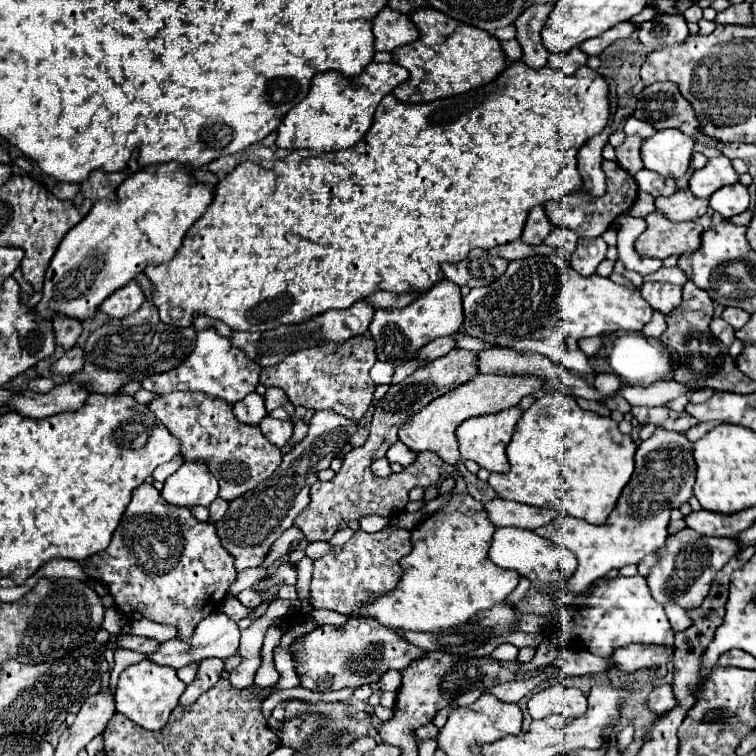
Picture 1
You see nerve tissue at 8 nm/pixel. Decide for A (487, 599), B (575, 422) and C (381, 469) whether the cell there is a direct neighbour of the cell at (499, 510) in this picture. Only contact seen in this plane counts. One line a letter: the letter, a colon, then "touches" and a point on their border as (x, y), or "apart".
A: touches (488, 516)
B: touches (530, 504)
C: apart

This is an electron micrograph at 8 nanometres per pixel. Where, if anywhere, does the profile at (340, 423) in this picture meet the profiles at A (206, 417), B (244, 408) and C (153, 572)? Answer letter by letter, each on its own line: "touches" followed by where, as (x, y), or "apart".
A: touches (260, 483)
B: apart
C: touches (224, 547)

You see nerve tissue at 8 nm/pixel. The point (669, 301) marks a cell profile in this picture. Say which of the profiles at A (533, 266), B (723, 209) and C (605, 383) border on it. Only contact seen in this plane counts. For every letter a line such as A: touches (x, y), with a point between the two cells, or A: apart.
A: touches (645, 300)
B: apart
C: apart

